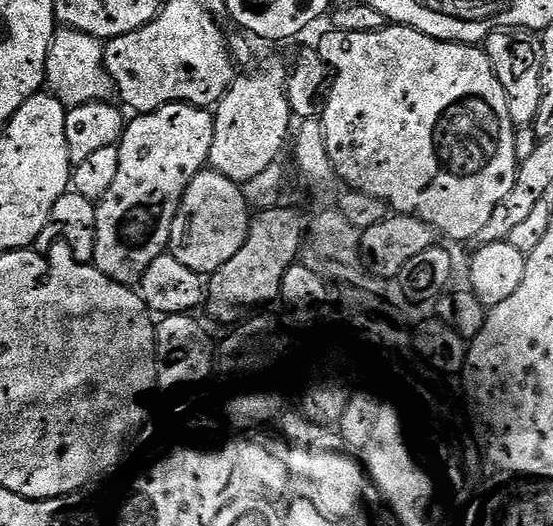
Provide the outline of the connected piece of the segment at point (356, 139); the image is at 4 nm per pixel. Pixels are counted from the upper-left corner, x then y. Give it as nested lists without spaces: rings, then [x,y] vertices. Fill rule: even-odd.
[[[393,23],[387,24],[386,28],[380,31],[330,33],[322,42],[317,42],[316,48],[332,70],[332,80],[329,82],[328,92],[324,97],[324,108],[321,110],[320,120],[324,139],[328,143],[328,155],[332,159],[339,178],[343,182],[346,180],[345,184],[351,189],[384,199],[390,204],[395,214],[419,217],[421,221],[429,221],[435,230],[441,234],[443,232],[454,241],[473,242],[474,237],[480,235],[480,230],[492,219],[492,213],[496,211],[504,195],[512,191],[518,178],[520,164],[516,151],[517,128],[512,119],[512,111],[508,111],[508,95],[488,59],[485,48],[478,45],[461,45],[459,41],[441,41],[407,25]]]

